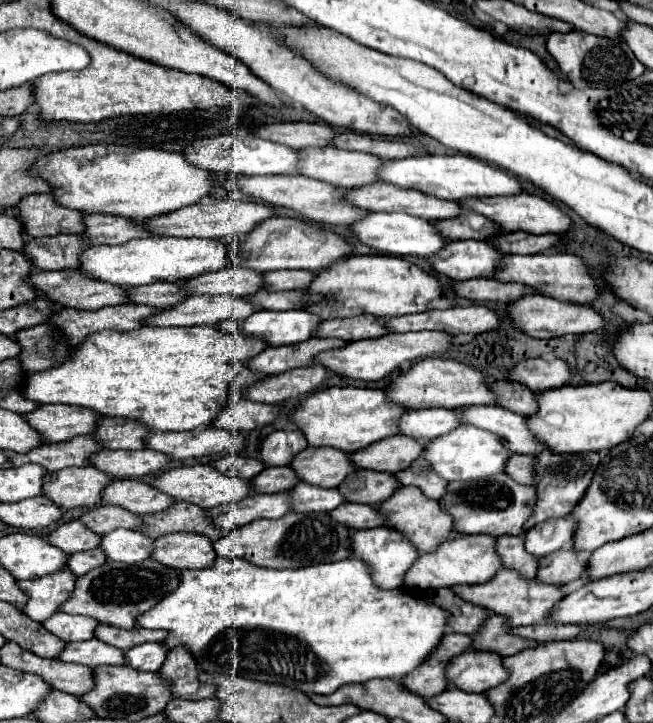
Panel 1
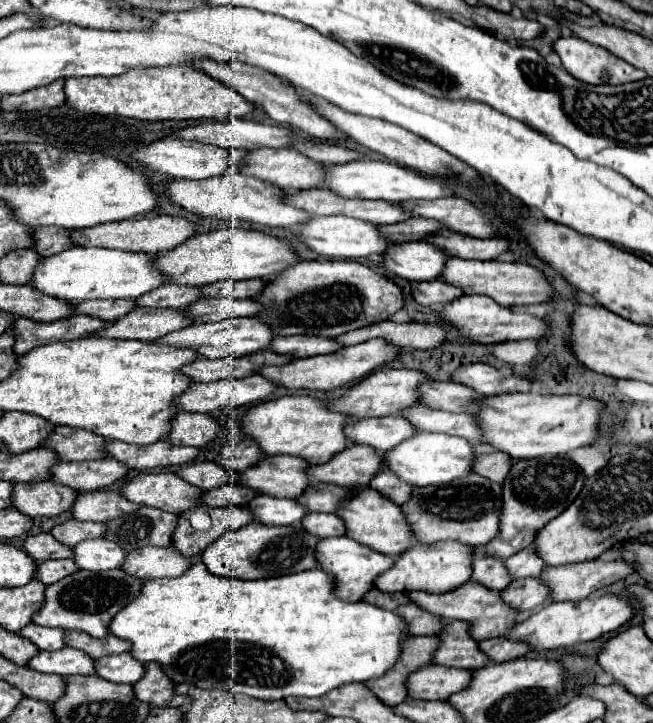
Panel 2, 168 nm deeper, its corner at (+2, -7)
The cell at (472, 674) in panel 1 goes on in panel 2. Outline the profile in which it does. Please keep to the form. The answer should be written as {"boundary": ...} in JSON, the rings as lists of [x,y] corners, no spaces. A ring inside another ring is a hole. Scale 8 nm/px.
{"boundary":[[[442,665],[422,667],[416,675],[408,677],[408,697],[426,701],[446,701],[450,695],[468,687],[472,671],[450,669]]]}

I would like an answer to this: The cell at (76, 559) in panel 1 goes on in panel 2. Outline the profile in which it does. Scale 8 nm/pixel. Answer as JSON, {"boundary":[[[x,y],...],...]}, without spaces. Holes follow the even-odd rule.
{"boundary":[[[58,559],[58,561],[44,561],[36,565],[34,579],[40,583],[56,583],[58,579],[64,579],[66,575],[72,575],[76,571],[76,563],[72,559]]]}

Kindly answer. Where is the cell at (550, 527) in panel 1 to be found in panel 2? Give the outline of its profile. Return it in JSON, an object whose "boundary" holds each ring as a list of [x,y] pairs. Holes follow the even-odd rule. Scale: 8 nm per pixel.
{"boundary":[[[526,547],[524,551],[508,557],[504,561],[504,565],[508,567],[508,573],[512,575],[512,579],[526,579],[526,577],[538,577],[540,571],[544,569],[542,559],[534,553],[534,547]]]}

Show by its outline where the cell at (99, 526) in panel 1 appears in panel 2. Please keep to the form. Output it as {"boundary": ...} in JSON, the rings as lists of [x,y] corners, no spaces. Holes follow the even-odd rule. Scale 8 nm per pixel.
{"boundary":[[[64,521],[60,525],[56,525],[52,531],[52,537],[58,539],[60,543],[74,547],[76,543],[84,541],[84,539],[94,539],[106,533],[106,525],[102,523],[92,523],[92,521]]]}

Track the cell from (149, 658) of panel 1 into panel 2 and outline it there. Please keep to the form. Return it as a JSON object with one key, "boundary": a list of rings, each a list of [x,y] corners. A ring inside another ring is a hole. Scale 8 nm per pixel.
{"boundary":[[[120,653],[120,655],[108,655],[100,657],[94,661],[96,675],[112,681],[112,683],[136,683],[140,675],[144,675],[144,665],[136,659],[132,659],[130,653]]]}

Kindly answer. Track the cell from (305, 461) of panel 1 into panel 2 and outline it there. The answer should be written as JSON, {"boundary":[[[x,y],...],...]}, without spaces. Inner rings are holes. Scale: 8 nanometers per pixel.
{"boundary":[[[290,455],[264,457],[256,465],[232,473],[230,483],[242,487],[256,487],[260,495],[276,495],[286,499],[296,499],[312,481],[304,473],[308,463]]]}

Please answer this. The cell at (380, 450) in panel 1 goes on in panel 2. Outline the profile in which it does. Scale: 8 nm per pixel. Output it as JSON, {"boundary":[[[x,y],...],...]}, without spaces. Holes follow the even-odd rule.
{"boundary":[[[350,445],[340,455],[332,457],[324,465],[312,465],[306,469],[308,477],[316,483],[332,483],[344,487],[366,487],[372,475],[382,467],[382,455],[370,445]]]}

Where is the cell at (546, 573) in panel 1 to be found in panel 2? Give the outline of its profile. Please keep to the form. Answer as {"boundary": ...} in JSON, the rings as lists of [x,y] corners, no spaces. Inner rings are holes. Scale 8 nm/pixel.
{"boundary":[[[528,577],[516,583],[512,581],[504,591],[500,591],[500,599],[504,599],[510,607],[516,607],[516,611],[526,613],[548,599],[548,589],[538,577]]]}

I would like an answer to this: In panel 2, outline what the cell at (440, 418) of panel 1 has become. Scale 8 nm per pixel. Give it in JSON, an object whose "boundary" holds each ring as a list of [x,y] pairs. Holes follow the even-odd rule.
{"boundary":[[[392,415],[378,419],[348,421],[344,435],[356,445],[372,445],[376,451],[388,451],[400,441],[416,435],[416,429],[406,419]]]}

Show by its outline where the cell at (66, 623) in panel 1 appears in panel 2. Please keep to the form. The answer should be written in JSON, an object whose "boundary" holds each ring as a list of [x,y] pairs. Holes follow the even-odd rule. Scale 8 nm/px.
{"boundary":[[[28,625],[20,631],[16,631],[16,635],[30,639],[40,651],[54,651],[54,649],[62,649],[64,647],[64,629],[48,629],[48,627],[40,627],[40,625]]]}

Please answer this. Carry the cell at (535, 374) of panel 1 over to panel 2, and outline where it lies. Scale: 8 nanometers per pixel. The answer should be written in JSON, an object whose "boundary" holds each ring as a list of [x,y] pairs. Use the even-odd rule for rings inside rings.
{"boundary":[[[486,363],[462,365],[462,367],[458,367],[458,371],[452,373],[450,381],[472,387],[472,391],[476,391],[480,397],[514,393],[514,391],[526,393],[526,391],[530,391],[530,385],[532,385],[530,379],[526,379],[526,377],[518,377],[518,375],[504,377],[498,369],[494,369],[492,365],[486,365]]]}

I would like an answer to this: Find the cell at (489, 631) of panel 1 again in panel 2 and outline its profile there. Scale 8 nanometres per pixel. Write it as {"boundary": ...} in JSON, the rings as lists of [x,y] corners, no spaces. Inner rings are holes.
{"boundary":[[[446,621],[444,631],[438,635],[440,647],[436,647],[436,655],[432,657],[434,665],[444,667],[460,667],[460,669],[480,669],[490,659],[480,653],[478,643],[468,633],[468,623]]]}

